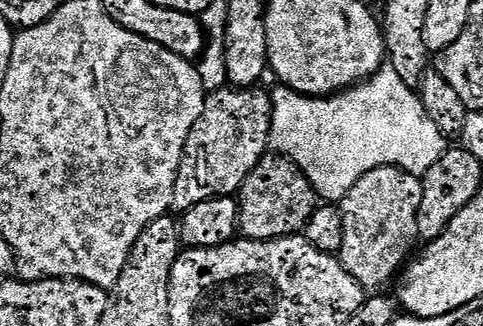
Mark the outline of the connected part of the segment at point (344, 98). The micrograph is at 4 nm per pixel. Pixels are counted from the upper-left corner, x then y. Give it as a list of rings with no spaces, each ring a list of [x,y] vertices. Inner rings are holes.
[[[390,66],[380,67],[379,71],[366,82],[360,82],[346,90],[340,91],[338,94],[328,95],[326,98],[304,96],[298,92],[283,90],[283,93],[281,93],[279,97],[276,95],[273,100],[271,134],[269,137],[270,147],[272,149],[276,148],[276,150],[279,151],[276,153],[286,154],[290,157],[290,159],[301,169],[303,175],[307,177],[307,181],[311,183],[311,187],[315,189],[316,193],[318,193],[322,199],[324,196],[324,198],[327,199],[324,201],[327,202],[342,201],[343,197],[347,195],[347,191],[352,188],[366,172],[371,172],[375,168],[394,166],[402,168],[404,172],[425,174],[439,161],[439,157],[443,155],[445,151],[445,145],[443,145],[443,143],[445,143],[445,137],[434,122],[427,117],[427,111],[423,109],[420,97],[416,95],[416,93],[414,96],[411,92],[414,92],[412,85],[401,82],[401,78],[397,78],[397,74]]]

